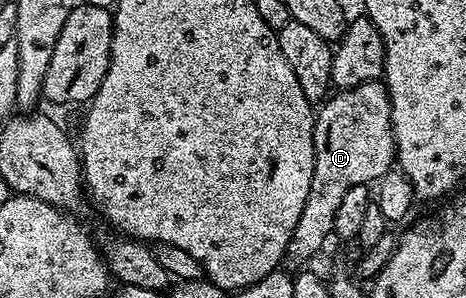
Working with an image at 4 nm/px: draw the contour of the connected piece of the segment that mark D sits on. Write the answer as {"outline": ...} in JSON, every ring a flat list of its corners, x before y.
{"outline":[[372,80,366,84,360,84,354,88,343,88,334,91,316,109,315,119,313,121,313,141,315,142,315,174,311,174,311,190,307,190,307,202,303,202,303,214,299,214,299,222,295,226,295,234,291,234,291,242,289,243,288,259,293,260,309,260,321,247,325,244,325,239,330,239,333,230,333,219,335,218,335,210,339,210,339,202,343,198,343,194,347,194,347,190,351,190,351,186,359,186,360,184,372,185,381,179,383,174,387,174,394,167,397,159,397,147,393,141,393,127,391,126,391,102,389,101,389,92,386,90,384,83]]}

